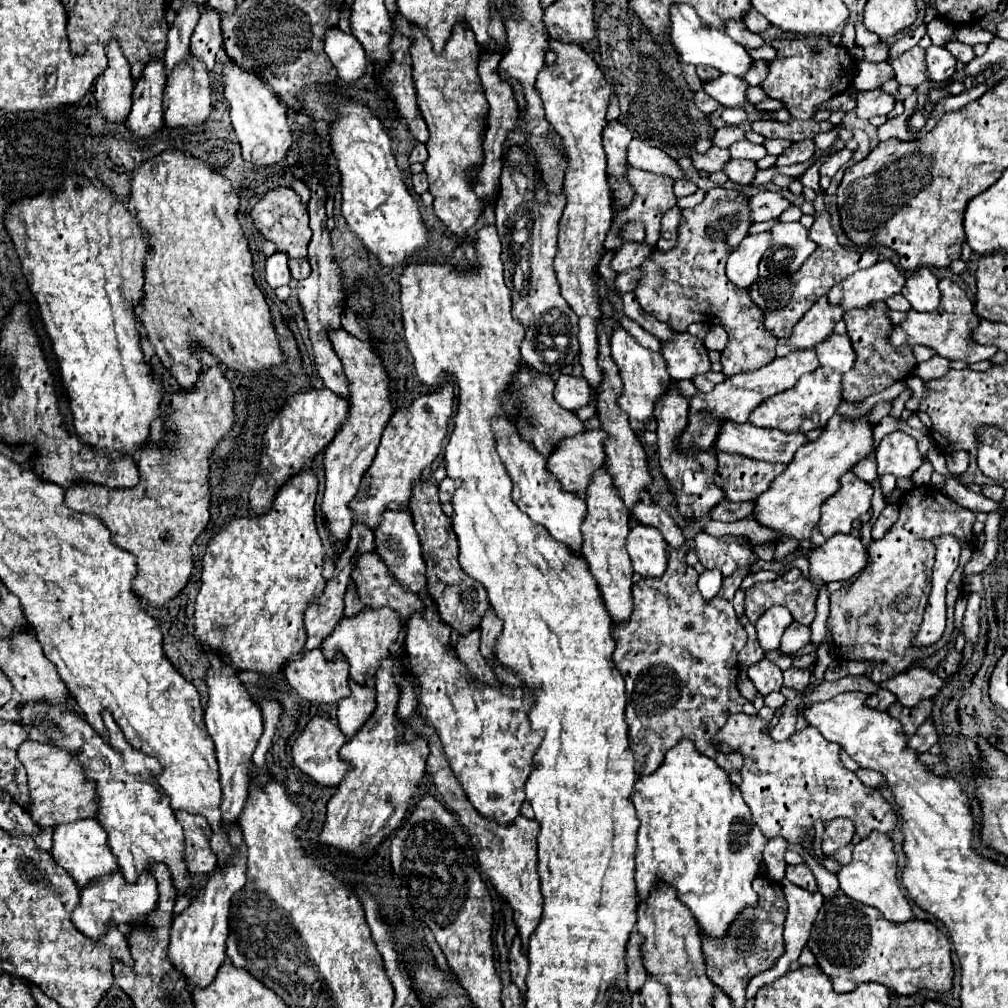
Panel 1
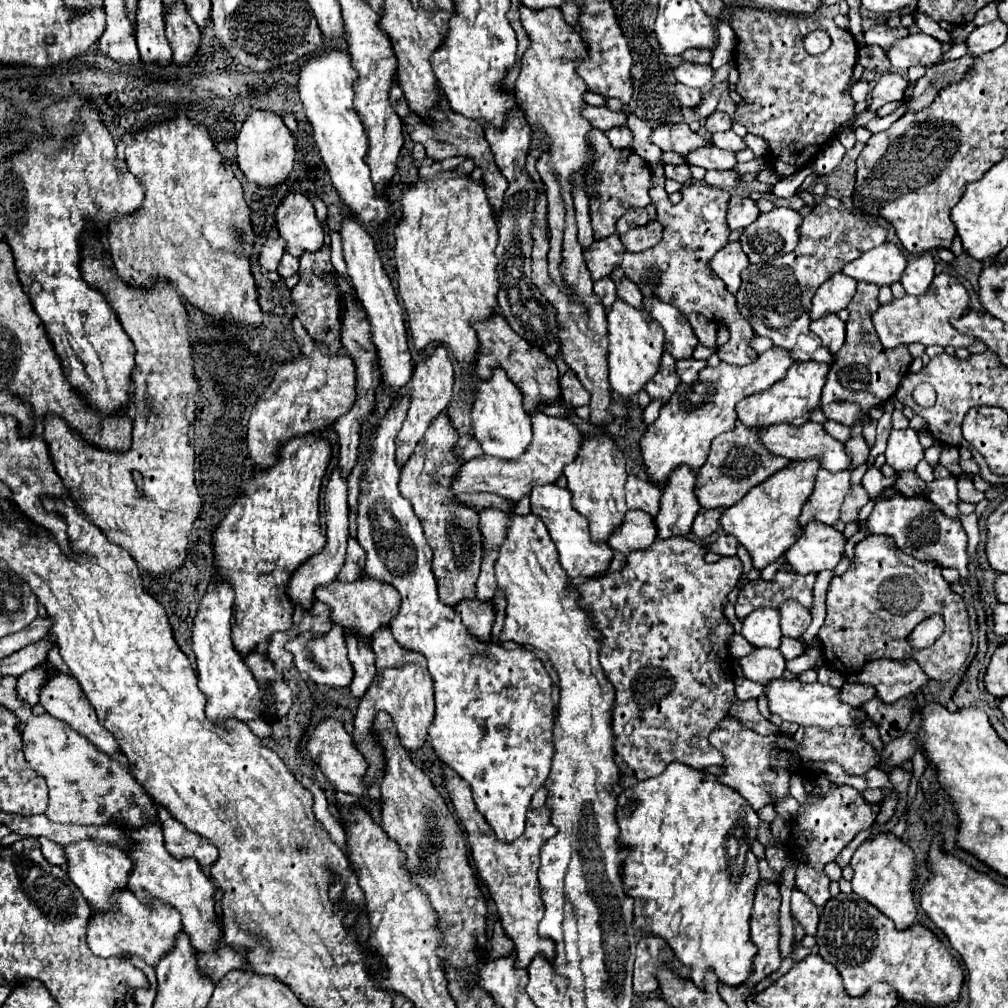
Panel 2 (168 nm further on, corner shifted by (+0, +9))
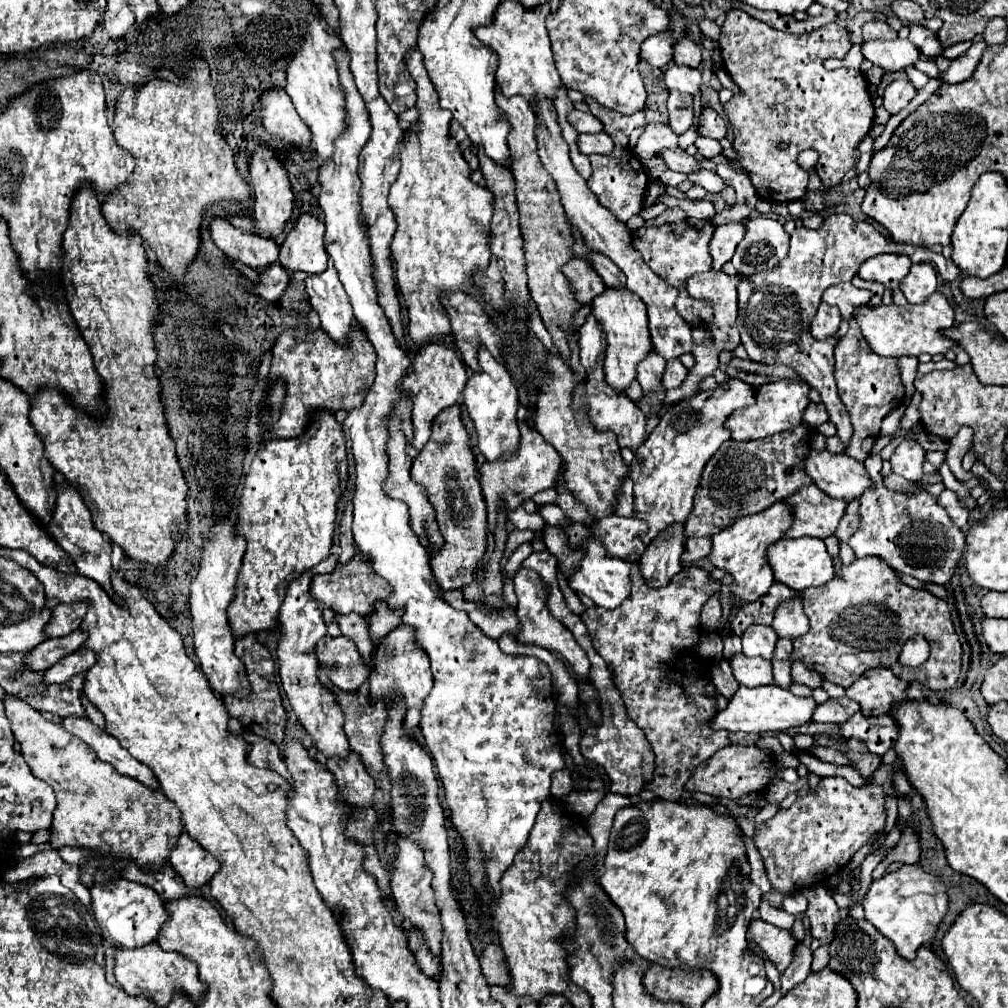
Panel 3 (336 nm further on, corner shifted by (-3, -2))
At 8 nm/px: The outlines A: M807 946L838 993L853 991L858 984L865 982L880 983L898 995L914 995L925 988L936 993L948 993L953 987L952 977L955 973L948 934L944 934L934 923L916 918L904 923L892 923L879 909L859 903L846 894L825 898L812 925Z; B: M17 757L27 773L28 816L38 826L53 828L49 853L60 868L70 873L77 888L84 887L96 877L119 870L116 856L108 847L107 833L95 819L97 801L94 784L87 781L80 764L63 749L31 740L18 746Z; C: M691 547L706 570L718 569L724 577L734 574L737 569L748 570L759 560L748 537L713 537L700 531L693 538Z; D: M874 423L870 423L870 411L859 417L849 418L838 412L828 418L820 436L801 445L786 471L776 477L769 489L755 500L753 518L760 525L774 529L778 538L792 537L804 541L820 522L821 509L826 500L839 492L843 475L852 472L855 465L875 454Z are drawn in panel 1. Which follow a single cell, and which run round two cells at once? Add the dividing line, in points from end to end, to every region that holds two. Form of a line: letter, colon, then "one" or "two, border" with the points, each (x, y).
A: one
B: two, border (94, 818), (84, 817), (60, 822), (53, 828)
C: one
D: one

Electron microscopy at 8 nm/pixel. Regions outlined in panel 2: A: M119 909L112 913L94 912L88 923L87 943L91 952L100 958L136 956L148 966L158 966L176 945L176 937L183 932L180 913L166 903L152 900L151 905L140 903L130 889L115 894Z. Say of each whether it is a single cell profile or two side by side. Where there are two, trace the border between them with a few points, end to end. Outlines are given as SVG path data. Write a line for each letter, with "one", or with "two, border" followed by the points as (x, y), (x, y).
A: one

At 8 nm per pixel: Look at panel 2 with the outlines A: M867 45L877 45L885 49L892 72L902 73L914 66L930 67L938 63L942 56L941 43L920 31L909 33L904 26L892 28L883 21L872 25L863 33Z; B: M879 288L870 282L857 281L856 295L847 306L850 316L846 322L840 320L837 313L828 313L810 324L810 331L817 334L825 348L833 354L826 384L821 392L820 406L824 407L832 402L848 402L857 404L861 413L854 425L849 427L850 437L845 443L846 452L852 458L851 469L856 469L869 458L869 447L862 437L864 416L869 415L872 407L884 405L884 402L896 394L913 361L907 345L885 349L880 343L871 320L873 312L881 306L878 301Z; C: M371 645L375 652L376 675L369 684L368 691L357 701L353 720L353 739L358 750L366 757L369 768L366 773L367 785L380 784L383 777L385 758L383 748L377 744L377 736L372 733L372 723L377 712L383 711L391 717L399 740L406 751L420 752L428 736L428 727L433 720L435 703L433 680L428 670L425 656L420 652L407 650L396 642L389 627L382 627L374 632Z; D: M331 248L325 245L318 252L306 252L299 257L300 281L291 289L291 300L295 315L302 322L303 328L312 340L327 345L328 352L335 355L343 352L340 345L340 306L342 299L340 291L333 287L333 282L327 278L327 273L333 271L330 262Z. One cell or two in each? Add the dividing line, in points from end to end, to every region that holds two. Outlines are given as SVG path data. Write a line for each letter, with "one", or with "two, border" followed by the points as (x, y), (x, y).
A: two, border (909, 33), (896, 39), (885, 49)
B: two, border (845, 322), (845, 339), (833, 355)
C: one
D: one

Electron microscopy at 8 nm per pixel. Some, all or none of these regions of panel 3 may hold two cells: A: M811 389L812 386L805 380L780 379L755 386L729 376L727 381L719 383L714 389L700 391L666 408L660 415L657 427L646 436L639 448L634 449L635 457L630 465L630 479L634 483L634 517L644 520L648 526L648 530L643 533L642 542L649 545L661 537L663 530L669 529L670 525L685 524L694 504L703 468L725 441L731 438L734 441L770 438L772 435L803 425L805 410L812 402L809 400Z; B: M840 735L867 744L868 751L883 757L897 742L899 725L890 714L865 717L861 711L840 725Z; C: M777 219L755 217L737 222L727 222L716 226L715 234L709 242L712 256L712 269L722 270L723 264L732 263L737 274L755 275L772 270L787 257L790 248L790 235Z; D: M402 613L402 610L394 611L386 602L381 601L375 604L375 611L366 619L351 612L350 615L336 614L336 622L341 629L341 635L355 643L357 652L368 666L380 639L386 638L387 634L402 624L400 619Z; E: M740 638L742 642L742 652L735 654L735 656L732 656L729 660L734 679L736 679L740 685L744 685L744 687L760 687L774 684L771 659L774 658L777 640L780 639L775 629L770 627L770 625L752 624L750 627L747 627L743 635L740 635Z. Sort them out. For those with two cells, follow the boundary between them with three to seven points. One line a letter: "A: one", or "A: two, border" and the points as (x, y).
A: two, border (758, 386), (755, 401), (738, 407), (724, 421), (731, 437)
B: one
C: two, border (748, 219), (745, 223), (745, 232), (736, 245), (730, 261)
D: two, border (366, 619), (367, 629), (376, 645)
E: two, border (742, 651), (746, 655), (762, 656), (770, 660)

